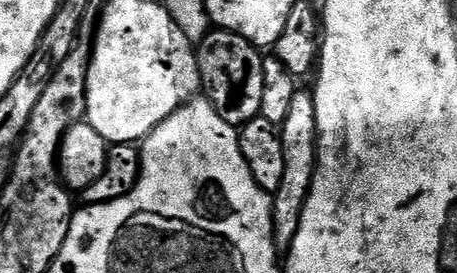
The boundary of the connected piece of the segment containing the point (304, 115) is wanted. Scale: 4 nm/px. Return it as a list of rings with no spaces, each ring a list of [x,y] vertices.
[[[296,90],[290,102],[289,113],[281,124],[281,146],[285,149],[285,173],[281,185],[273,192],[271,208],[273,209],[273,229],[275,230],[276,248],[290,247],[297,229],[301,225],[301,213],[313,185],[315,166],[319,164],[319,130],[317,129],[317,109],[315,96],[310,90]]]

